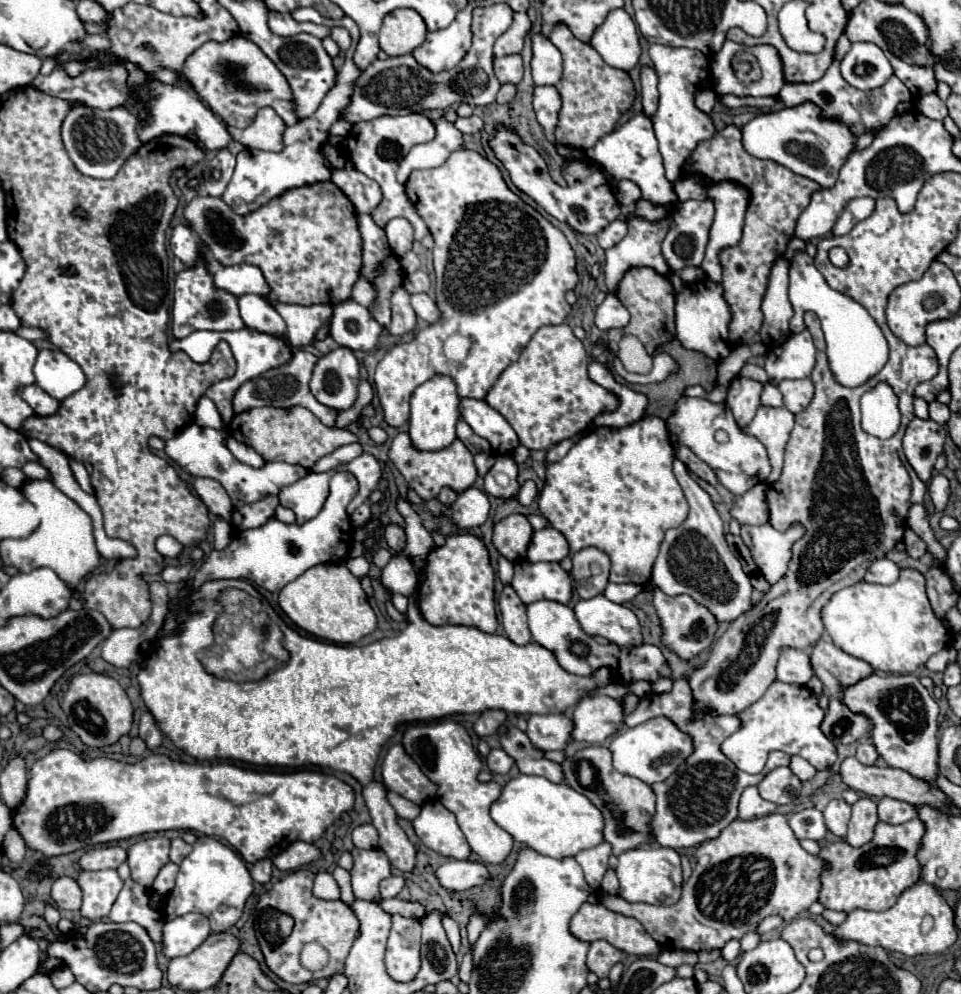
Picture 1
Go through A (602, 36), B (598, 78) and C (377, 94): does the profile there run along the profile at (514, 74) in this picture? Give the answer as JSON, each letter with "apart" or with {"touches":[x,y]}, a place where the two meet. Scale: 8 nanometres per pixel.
{"A":"apart","B":"apart","C":{"touches":[495,72]}}

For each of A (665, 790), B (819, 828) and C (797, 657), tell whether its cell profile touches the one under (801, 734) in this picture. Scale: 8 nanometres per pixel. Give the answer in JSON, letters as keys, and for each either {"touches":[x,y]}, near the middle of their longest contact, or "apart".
{"A":{"touches":[735,764]},"B":"apart","C":{"touches":[791,683]}}

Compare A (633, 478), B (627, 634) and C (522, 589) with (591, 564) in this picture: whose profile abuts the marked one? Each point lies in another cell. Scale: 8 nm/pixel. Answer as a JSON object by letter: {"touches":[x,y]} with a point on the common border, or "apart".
{"A":{"touches":[599,550]},"B":{"touches":[591,597]},"C":{"touches":[572,581]}}

